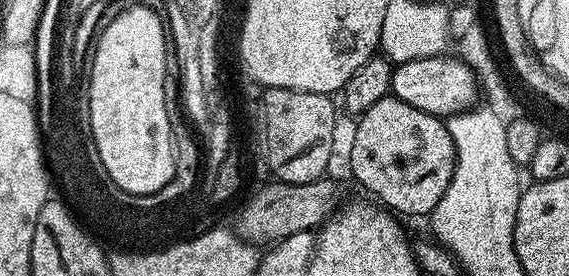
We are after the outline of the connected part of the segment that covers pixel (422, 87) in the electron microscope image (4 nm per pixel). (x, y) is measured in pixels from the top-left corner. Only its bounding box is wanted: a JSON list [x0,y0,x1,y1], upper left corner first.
[392,56,479,118]

